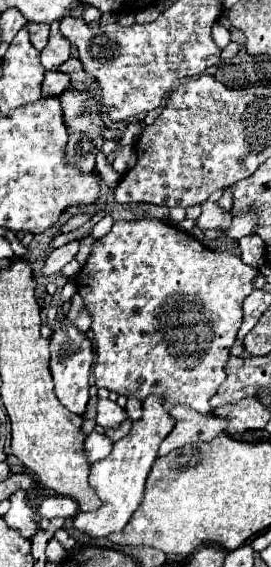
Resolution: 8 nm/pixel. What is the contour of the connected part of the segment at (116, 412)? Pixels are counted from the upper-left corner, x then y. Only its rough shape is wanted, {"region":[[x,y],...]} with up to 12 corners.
{"region":[[109,399],[97,403],[97,423],[117,429],[127,411]]}

